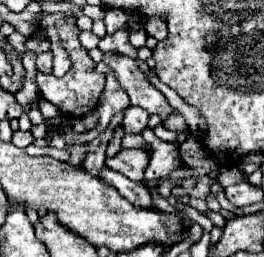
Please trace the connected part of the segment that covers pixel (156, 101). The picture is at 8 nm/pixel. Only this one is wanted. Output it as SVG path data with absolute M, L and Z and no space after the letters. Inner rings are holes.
M104 55L104 63L112 67L116 79L130 95L130 105L138 105L146 109L150 115L158 115L162 123L168 119L168 115L174 113L166 97L146 81L144 73L138 69L138 63L128 57L118 55Z

